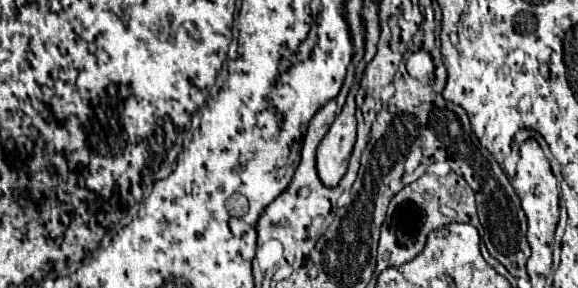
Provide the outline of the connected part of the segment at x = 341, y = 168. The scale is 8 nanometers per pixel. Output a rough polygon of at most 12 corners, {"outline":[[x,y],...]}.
{"outline":[[341,109],[317,147],[317,173],[335,187],[355,145],[355,109]]}

